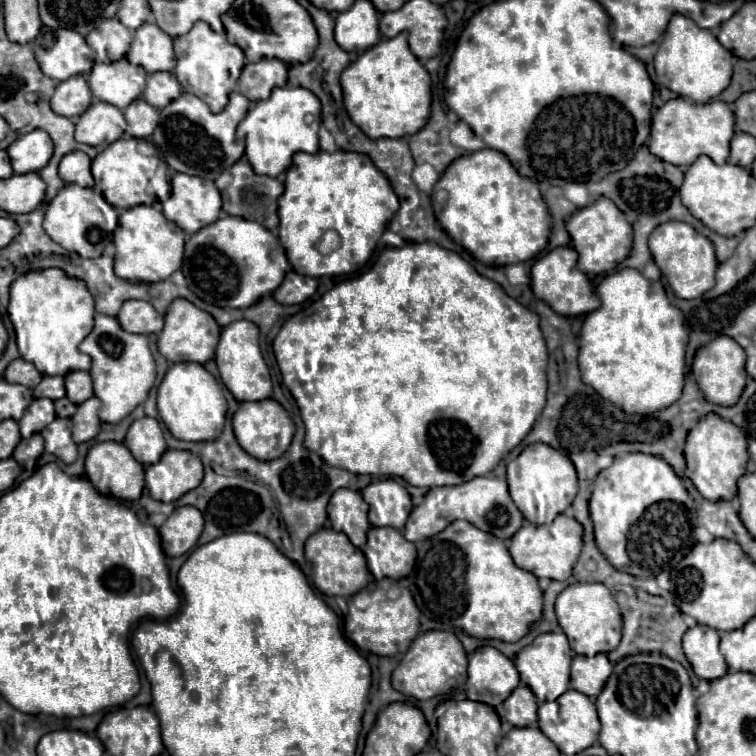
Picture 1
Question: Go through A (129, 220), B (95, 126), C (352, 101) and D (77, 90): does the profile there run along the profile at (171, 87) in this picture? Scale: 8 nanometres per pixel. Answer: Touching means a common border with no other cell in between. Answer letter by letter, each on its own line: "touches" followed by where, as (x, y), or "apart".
A: apart
B: apart
C: apart
D: apart

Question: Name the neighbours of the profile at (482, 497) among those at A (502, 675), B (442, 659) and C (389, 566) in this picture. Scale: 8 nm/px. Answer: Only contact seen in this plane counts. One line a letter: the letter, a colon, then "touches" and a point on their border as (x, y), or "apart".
A: apart
B: apart
C: touches (406, 538)

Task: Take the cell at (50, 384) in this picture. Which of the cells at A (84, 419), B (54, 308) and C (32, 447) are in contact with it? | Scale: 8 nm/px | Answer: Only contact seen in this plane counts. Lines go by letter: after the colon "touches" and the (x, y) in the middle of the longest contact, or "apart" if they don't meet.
A: apart
B: touches (54, 375)
C: apart

